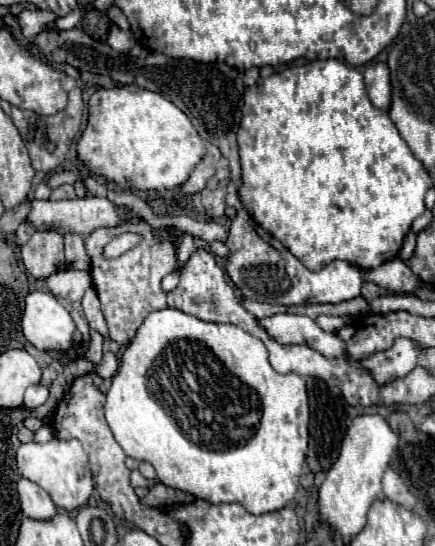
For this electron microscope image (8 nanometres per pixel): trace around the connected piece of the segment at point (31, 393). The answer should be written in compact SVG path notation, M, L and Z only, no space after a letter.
M37 384L37 386L29 386L27 392L25 392L23 406L25 406L27 410L37 408L37 406L41 406L41 404L47 400L47 396L49 396L49 388L45 388L45 386L41 386L41 384Z

